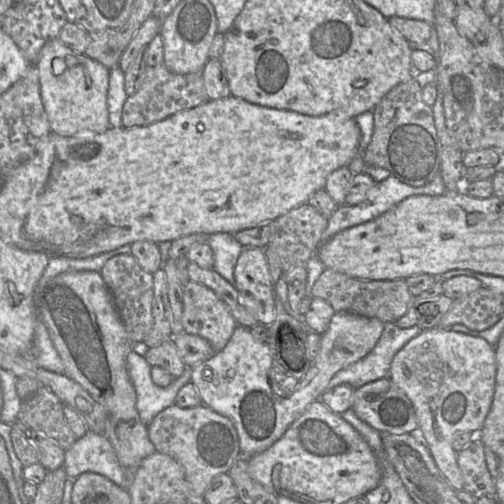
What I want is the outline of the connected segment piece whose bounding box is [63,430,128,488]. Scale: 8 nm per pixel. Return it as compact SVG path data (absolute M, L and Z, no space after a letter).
M90 430L65 450L64 468L67 478L77 478L85 472L98 473L119 487L128 487L125 470L109 440Z

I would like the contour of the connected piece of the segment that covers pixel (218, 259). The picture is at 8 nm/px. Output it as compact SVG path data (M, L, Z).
M230 233L212 234L205 241L213 251L213 269L234 285L234 270L243 245Z

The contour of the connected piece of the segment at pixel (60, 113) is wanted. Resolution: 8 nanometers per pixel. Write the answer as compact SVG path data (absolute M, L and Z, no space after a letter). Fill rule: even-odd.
M58 37L43 46L35 65L51 132L68 137L85 131L100 134L110 128L107 108L110 69L85 54L74 52Z

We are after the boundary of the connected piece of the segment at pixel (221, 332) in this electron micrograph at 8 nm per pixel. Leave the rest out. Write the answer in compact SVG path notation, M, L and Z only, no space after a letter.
M191 280L183 286L182 324L185 333L206 339L215 352L226 346L238 325L213 290Z

